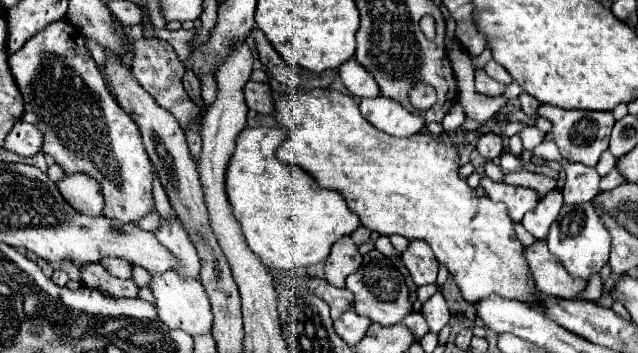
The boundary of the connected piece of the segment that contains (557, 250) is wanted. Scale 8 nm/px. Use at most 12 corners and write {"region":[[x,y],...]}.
{"region":[[590,202],[564,204],[546,242],[568,274],[590,280],[610,236]]}

